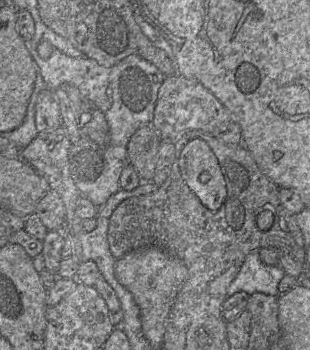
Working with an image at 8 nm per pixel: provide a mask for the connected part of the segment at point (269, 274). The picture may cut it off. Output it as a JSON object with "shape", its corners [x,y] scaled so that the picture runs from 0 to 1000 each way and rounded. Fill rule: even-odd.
{"shape":[[[832,714],[813,717],[794,731],[765,789],[739,814],[729,849],[765,834],[794,834],[800,843],[848,837],[897,849],[897,811],[916,786],[919,777],[900,757],[852,754]]]}

